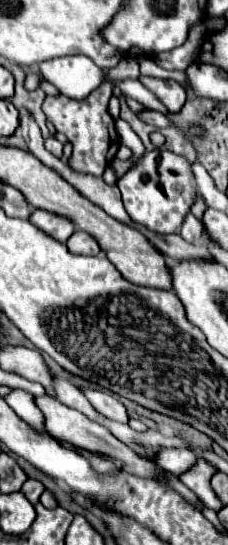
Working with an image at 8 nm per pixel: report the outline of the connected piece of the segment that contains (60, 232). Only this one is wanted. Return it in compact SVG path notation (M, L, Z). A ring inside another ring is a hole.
M32 210L30 218L28 218L38 230L42 230L44 234L52 236L58 242L66 242L68 236L74 232L74 224L62 216L56 214L48 214L46 210Z

